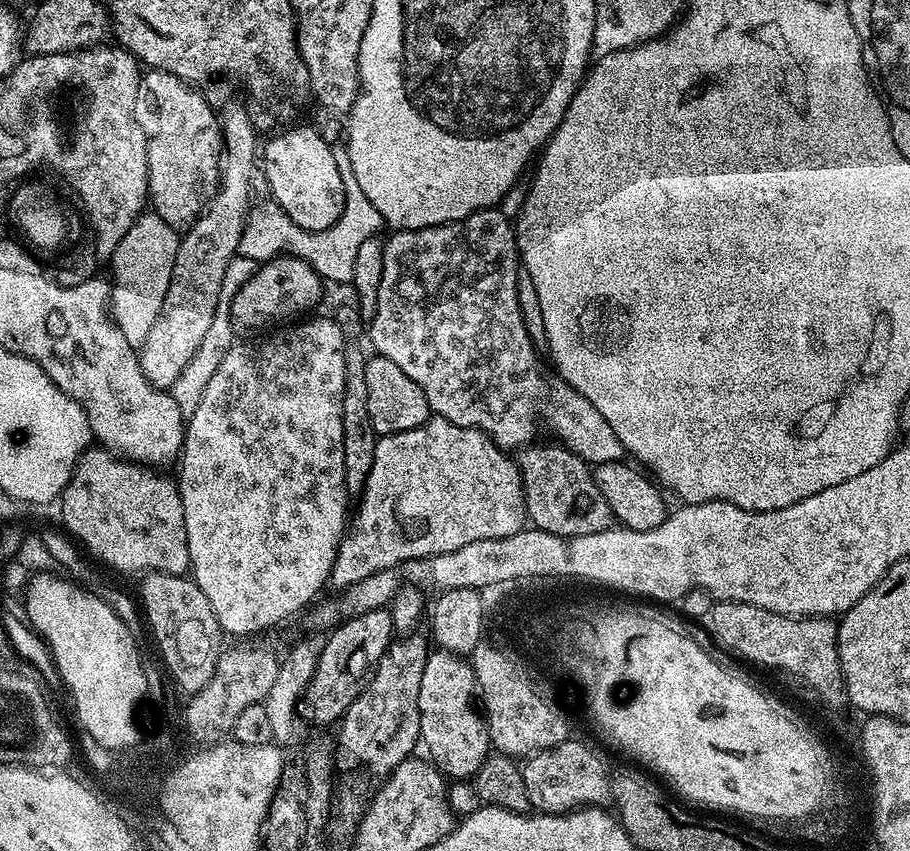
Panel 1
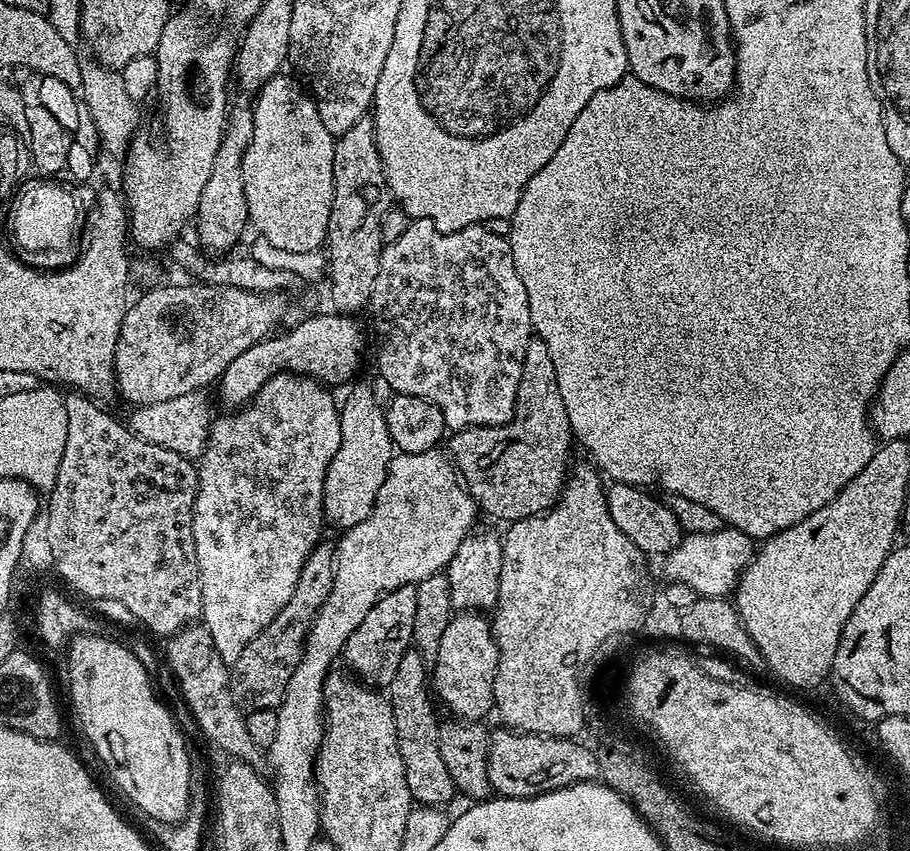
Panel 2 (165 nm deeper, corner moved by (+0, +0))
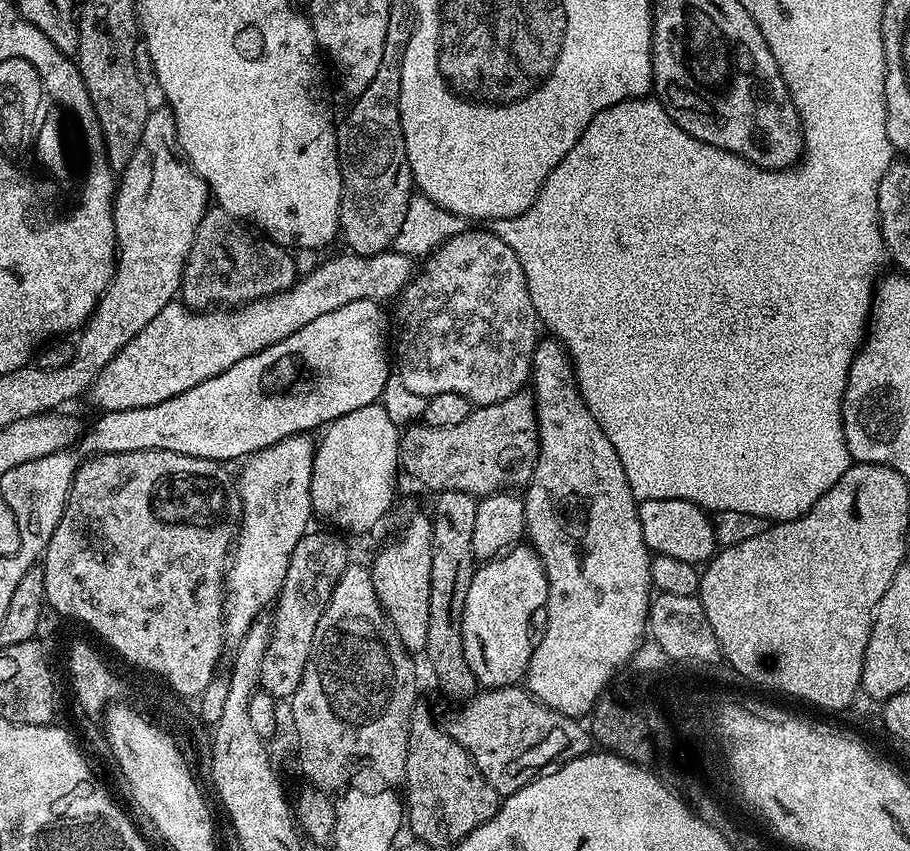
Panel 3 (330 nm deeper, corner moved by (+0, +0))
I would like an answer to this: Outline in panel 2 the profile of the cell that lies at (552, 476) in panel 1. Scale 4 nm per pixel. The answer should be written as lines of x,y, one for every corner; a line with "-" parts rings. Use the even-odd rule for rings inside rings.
533,335
526,346
526,358
522,362
522,378
518,382
516,408
512,411
512,418
498,426
461,428
453,431
451,436
447,441
447,455
483,515
485,512
496,520
511,522
534,516
538,512
547,512
556,503
570,471
568,455
572,452
572,444
574,448
574,437
570,418
566,414
566,402
562,402
562,393
558,390
558,378
554,374
550,349
540,336

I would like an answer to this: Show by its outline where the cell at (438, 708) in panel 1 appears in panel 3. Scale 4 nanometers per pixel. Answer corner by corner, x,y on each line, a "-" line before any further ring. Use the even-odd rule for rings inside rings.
513,546
503,556
497,556
495,560
481,563
477,567
474,578
470,578
470,591
466,593
466,610
462,610
462,650
466,666
470,666
481,689
516,686
525,679
534,647
532,619
536,611
539,608
541,611
547,602
548,579
535,548

